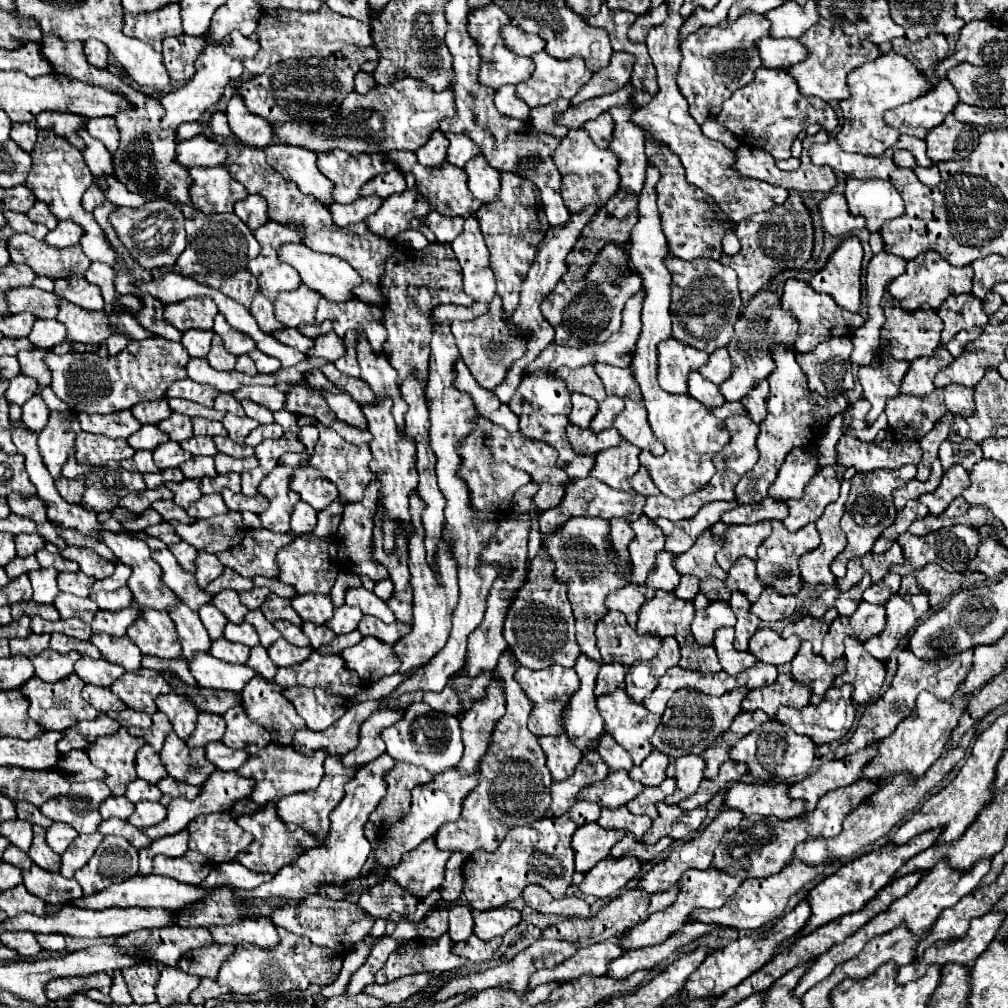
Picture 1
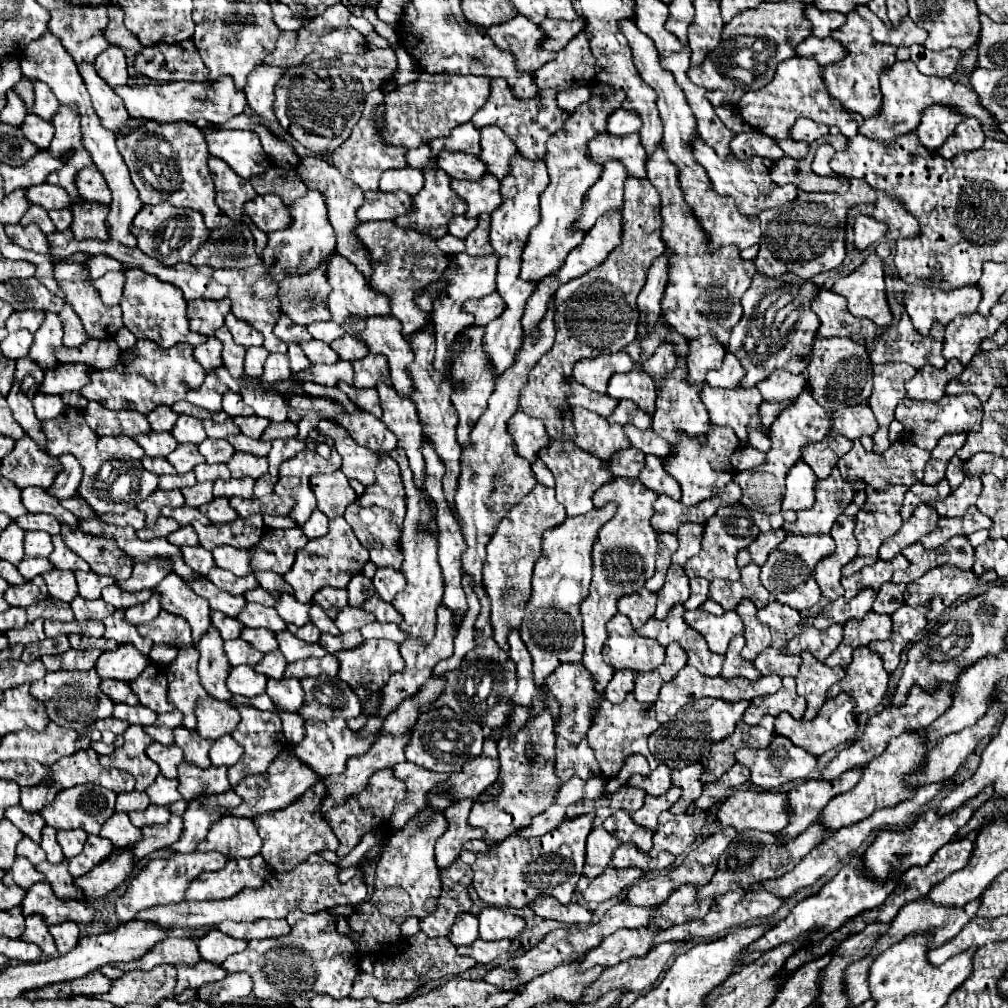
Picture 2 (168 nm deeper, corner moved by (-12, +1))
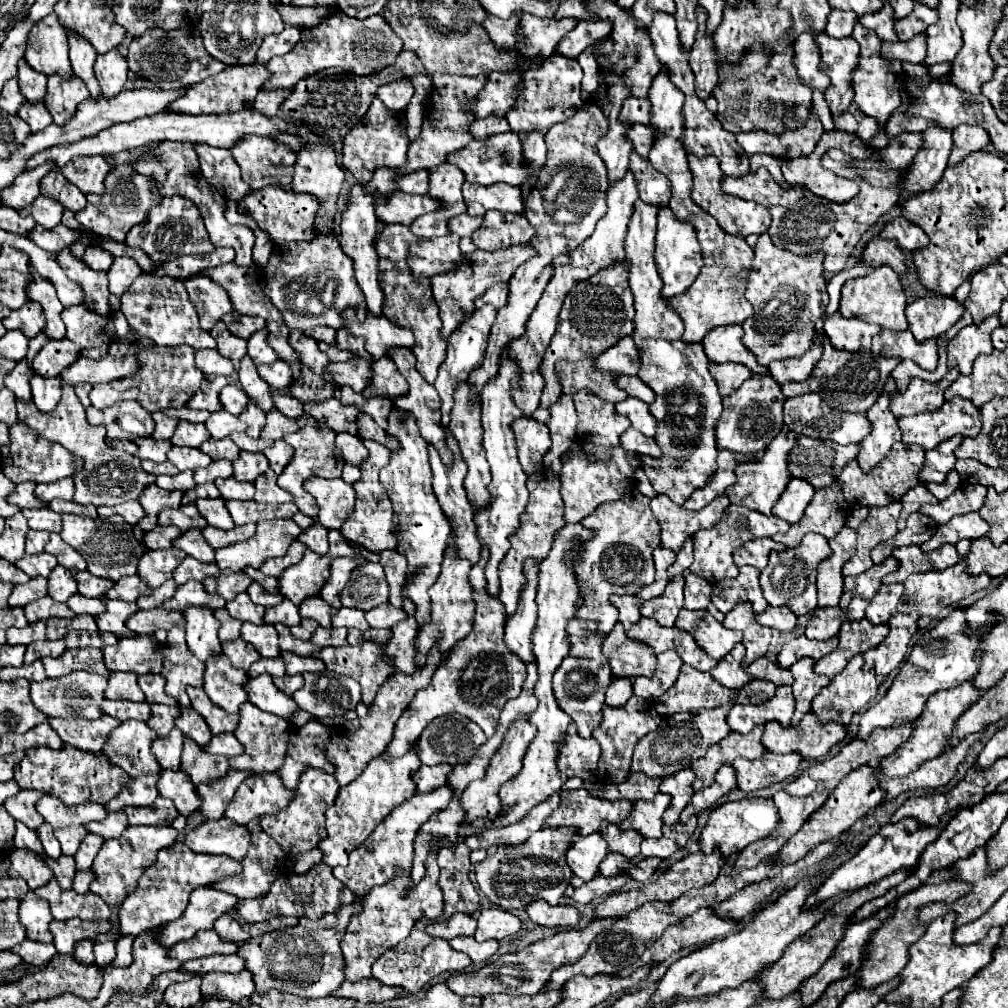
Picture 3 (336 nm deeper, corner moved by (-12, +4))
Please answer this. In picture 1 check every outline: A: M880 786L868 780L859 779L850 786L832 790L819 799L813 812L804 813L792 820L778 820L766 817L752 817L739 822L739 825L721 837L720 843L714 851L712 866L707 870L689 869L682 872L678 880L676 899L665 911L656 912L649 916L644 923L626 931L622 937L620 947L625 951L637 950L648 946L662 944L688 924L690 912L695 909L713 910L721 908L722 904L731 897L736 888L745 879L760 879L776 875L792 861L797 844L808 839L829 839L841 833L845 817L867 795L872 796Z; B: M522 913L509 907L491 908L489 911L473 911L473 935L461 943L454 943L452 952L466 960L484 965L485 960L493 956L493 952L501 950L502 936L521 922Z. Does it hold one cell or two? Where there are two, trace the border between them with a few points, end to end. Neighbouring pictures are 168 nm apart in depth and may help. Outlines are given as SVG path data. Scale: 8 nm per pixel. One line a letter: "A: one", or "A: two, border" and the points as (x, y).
A: two, border (712, 866), (725, 874), (736, 875), (743, 881)
B: two, border (473, 935), (483, 940), (491, 939), (495, 936), (501, 937)

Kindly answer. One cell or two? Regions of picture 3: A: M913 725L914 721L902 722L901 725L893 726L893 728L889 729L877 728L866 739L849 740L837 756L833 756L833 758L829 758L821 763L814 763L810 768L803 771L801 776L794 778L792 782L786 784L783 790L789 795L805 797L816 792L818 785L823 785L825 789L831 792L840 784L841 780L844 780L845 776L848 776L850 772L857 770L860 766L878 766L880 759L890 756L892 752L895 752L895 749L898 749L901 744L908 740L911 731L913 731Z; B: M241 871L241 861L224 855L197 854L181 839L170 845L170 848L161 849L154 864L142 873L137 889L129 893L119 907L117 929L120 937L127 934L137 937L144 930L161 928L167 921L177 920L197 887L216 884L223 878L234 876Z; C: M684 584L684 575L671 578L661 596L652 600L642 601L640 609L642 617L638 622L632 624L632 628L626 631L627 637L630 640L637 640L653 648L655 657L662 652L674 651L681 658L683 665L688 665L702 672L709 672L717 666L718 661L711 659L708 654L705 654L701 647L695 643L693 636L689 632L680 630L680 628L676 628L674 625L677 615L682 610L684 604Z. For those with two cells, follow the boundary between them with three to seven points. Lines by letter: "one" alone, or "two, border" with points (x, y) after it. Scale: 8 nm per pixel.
A: one
B: one
C: two, border (642, 617), (652, 618), (660, 625), (674, 625)

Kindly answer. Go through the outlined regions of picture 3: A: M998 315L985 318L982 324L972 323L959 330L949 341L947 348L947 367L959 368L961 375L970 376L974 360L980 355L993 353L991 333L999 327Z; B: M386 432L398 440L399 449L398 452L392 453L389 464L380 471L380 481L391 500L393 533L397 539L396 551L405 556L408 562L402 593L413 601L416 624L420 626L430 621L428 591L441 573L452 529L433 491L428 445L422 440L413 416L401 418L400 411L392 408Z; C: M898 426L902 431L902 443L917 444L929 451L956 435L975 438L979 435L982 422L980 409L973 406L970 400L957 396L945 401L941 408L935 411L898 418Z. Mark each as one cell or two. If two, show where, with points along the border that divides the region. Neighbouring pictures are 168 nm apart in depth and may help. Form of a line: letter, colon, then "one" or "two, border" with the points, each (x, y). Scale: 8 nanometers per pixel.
A: one
B: one
C: one

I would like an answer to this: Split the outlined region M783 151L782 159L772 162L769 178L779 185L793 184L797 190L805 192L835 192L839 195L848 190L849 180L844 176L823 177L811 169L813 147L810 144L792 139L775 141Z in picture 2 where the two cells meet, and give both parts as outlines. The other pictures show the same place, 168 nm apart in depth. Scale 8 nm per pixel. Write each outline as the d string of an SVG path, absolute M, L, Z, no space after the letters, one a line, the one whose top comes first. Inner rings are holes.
M782 139L781 141L775 141L777 146L783 151L784 156L789 156L792 159L804 159L808 155L810 144L803 141L797 142L792 139Z
M811 147L804 159L792 159L784 156L772 162L769 167L769 178L779 185L793 184L797 190L805 192L835 192L839 195L848 190L849 180L844 176L823 177L811 169L812 155L815 149Z

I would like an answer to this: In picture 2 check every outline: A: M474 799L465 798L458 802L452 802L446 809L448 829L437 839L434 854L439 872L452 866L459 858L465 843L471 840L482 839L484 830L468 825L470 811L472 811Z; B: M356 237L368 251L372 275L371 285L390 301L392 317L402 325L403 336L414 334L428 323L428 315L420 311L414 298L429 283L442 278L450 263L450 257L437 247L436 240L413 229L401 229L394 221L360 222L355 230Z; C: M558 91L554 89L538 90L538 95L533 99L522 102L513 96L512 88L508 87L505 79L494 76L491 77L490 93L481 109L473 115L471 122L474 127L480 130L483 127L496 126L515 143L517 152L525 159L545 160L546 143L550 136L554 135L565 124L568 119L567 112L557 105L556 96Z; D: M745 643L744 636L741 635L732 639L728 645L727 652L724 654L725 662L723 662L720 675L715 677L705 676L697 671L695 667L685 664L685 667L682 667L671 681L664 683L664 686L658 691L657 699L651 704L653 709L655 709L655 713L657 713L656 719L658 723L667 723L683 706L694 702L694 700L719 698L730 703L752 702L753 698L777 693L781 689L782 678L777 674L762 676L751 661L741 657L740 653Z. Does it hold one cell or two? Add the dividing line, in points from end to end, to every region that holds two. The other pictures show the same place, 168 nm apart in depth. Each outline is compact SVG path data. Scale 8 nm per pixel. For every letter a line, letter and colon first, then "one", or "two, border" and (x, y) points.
A: one
B: one
C: one
D: two, border (719, 675), (725, 678), (744, 677), (750, 679), (762, 676)

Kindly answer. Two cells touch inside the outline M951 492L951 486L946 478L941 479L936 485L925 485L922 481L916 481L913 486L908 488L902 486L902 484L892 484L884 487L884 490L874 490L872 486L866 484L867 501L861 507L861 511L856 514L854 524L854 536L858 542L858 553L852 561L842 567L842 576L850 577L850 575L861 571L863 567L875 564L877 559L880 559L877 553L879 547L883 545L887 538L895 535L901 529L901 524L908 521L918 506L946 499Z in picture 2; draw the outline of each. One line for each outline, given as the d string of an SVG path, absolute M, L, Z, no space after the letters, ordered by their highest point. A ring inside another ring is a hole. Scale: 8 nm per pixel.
M946 478L941 479L936 485L925 485L922 481L916 481L913 486L907 488L901 504L900 512L903 522L908 521L918 506L946 499L951 492L951 486Z
M866 484L867 501L861 507L861 511L856 514L854 524L854 536L858 542L858 553L852 561L849 561L847 565L842 567L843 577L850 577L850 575L861 571L863 567L873 565L877 559L880 559L877 553L879 547L883 545L887 538L895 535L902 527L903 519L900 509L906 492L906 486L902 486L902 484L888 485L884 487L884 490L874 490L872 486Z

